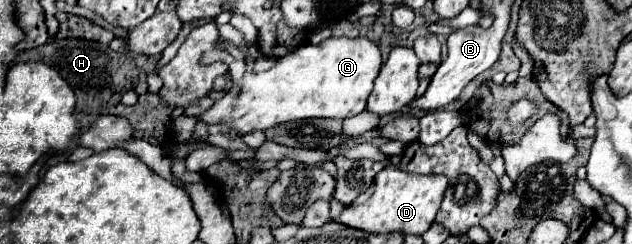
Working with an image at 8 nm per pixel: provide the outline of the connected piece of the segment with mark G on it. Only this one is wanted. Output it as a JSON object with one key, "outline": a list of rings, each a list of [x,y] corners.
{"outline":[[[329,37],[319,45],[301,45],[279,59],[269,71],[253,73],[247,69],[233,111],[221,121],[221,125],[229,129],[229,137],[243,137],[251,131],[267,131],[297,119],[355,117],[365,109],[379,71],[381,53],[377,45],[365,37]]]}

